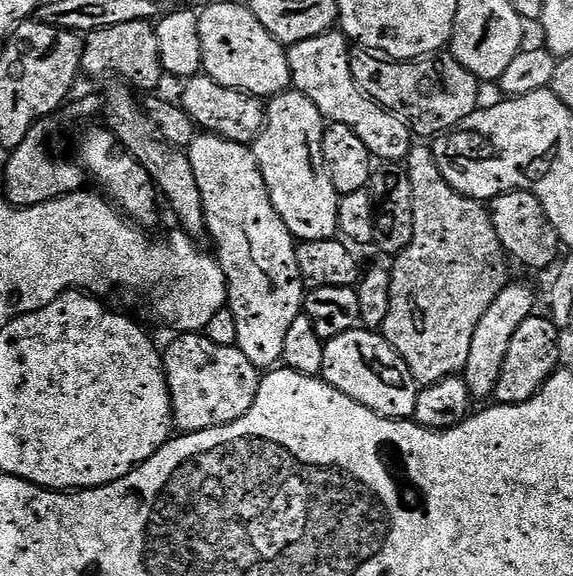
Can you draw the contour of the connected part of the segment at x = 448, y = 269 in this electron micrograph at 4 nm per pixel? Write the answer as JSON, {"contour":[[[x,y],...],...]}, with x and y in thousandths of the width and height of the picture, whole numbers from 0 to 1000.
{"contour":[[[717,255],[705,285],[714,297],[716,314],[719,316],[719,420],[712,427],[712,434],[705,434],[686,453],[688,465],[679,467],[681,530],[677,531],[677,552],[670,552],[663,576],[691,608],[691,615],[698,615],[705,622],[705,628],[712,635],[723,661],[731,670],[742,670],[768,663],[777,653],[798,653],[806,648],[810,635],[817,628],[817,608],[824,602],[824,580],[831,580],[831,566],[838,561],[838,552],[845,552],[845,543],[852,540],[852,531],[859,531],[859,524],[866,524],[866,510],[873,510],[873,503],[883,500],[887,488],[892,484],[888,465],[892,460],[887,457],[883,436],[876,431],[876,422],[866,406],[862,389],[855,382],[853,359],[843,349],[825,347],[796,330],[789,330],[789,323],[782,323],[775,316],[775,309],[757,280],[756,262],[749,255]]]}

